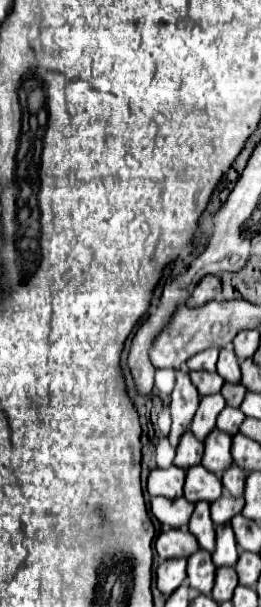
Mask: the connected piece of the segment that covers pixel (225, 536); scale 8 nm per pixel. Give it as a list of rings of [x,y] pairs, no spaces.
[[[229,523],[217,525],[217,549],[213,553],[213,563],[217,567],[233,567],[237,563],[239,549],[235,543],[235,535]]]

